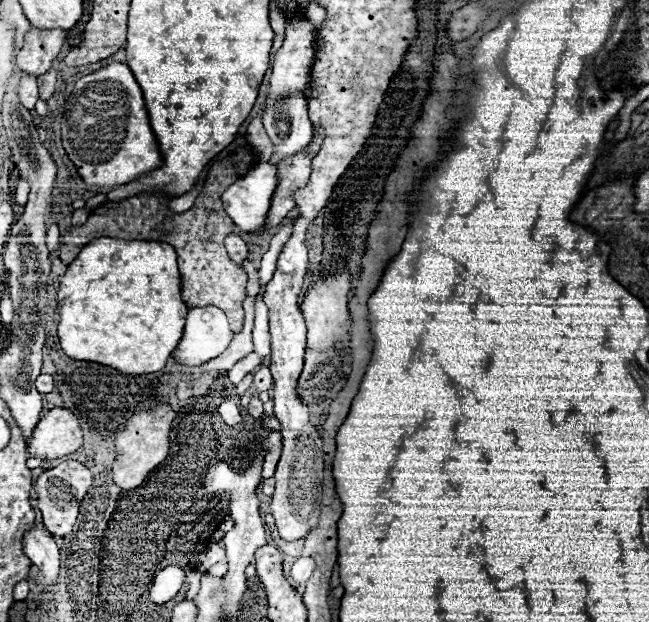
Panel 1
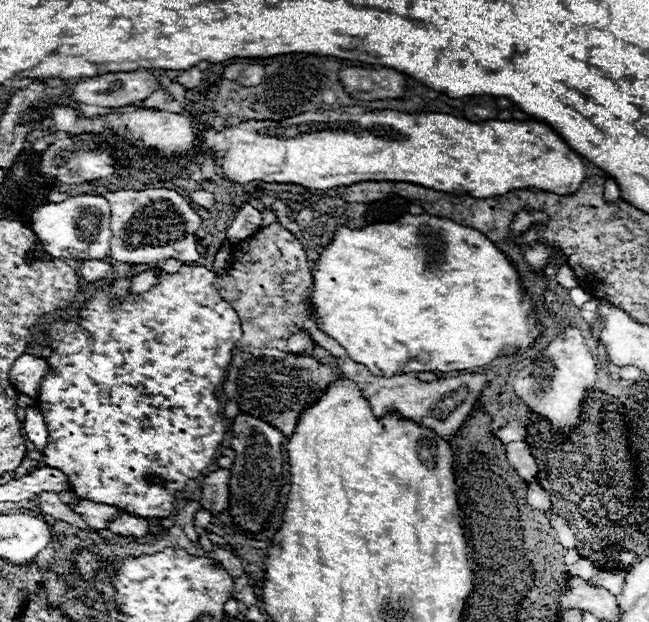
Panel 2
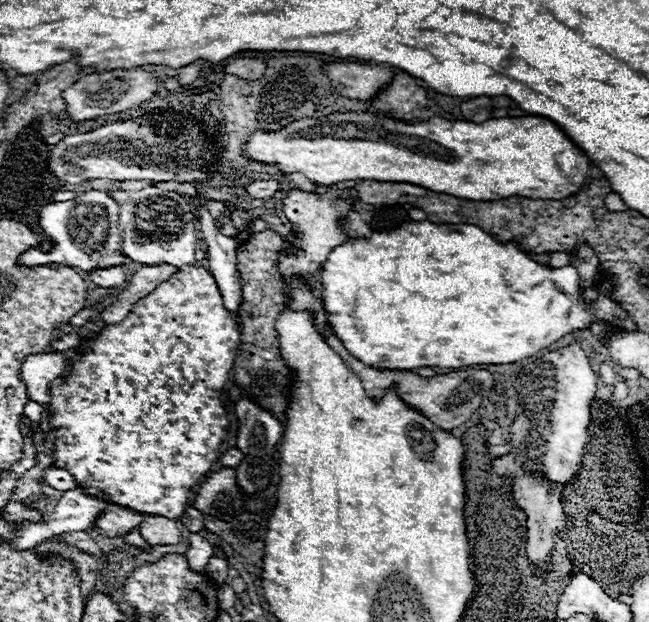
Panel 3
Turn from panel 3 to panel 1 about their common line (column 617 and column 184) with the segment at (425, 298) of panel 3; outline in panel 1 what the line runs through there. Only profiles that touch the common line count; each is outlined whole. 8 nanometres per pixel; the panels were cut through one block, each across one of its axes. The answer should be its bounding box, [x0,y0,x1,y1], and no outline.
[56,238,188,374]

